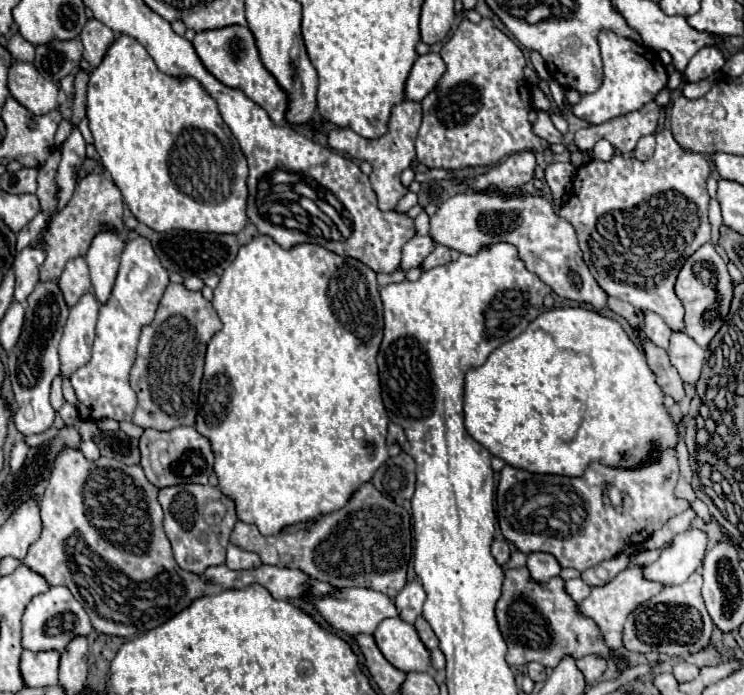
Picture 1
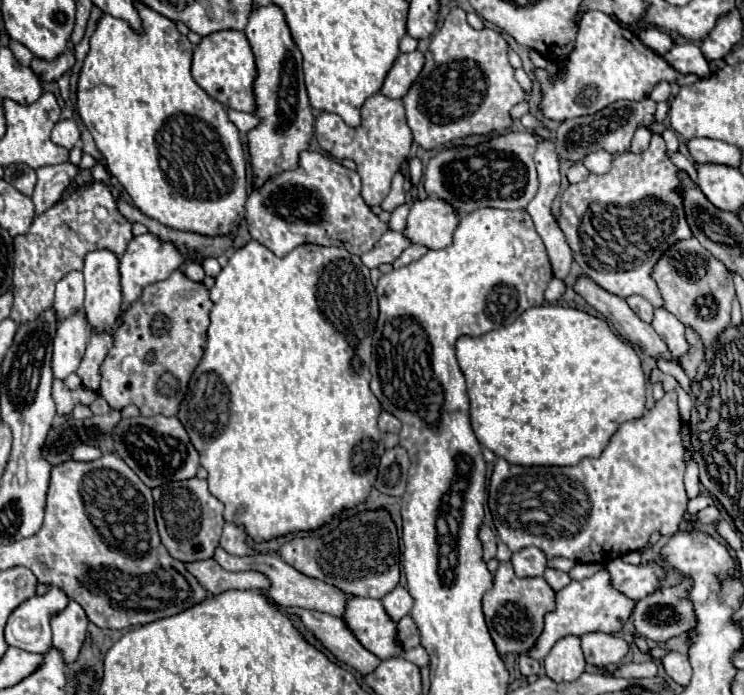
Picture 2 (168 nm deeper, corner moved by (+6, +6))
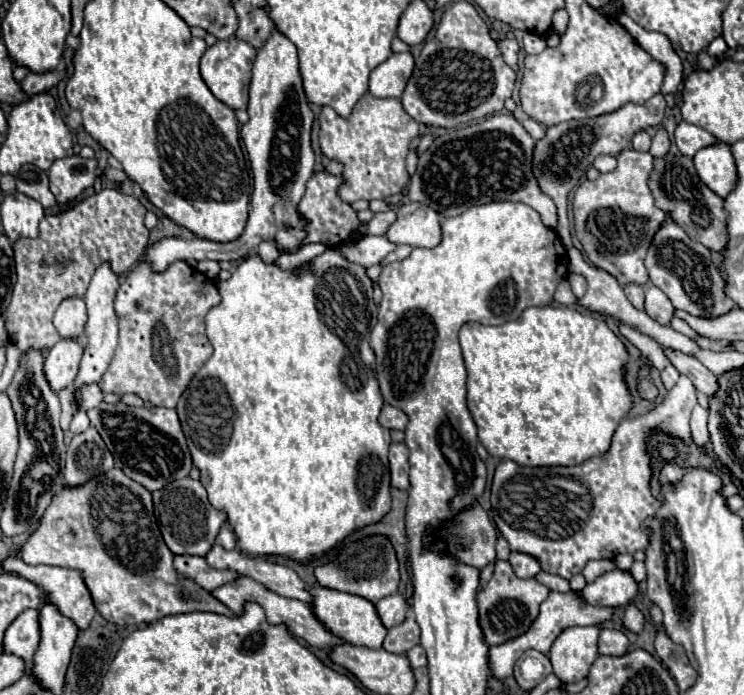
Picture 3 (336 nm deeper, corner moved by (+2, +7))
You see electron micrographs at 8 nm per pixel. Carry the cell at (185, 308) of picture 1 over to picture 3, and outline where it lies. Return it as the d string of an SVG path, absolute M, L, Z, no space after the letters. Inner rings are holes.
M141 259L121 281L115 297L119 345L107 373L99 381L101 391L135 393L153 405L175 407L193 375L213 355L205 335L205 315L219 301L217 285L185 261L175 261L165 271L155 273Z

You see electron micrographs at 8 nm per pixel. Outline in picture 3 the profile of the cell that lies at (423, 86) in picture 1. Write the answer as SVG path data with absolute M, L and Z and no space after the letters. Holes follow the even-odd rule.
M393 53L369 75L369 93L373 97L401 97L413 71L411 53Z

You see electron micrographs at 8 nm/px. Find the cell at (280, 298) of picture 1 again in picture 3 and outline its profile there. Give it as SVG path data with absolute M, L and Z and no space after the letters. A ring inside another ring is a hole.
M335 249L325 251L313 259L311 267L305 267L299 275L293 271L281 271L277 265L265 265L261 257L247 257L231 275L231 279L219 285L221 303L213 307L207 317L207 337L215 349L213 357L201 367L201 371L191 379L189 387L183 391L177 413L187 437L187 447L193 459L193 467L201 471L199 481L207 489L209 503L227 515L227 523L233 527L237 537L237 547L247 555L279 555L303 565L327 555L337 543L341 543L353 531L381 521L391 509L391 483L389 483L389 431L379 425L377 417L383 407L383 397L379 393L379 383L375 377L375 353L369 347L369 333L377 323L377 305L373 303L373 283L365 275L365 267L345 261Z

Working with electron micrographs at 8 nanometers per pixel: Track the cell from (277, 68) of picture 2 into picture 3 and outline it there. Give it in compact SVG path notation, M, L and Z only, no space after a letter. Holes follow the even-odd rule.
M273 29L273 35L265 43L265 47L257 51L257 59L253 63L253 77L251 77L247 111L249 111L249 123L245 123L241 127L241 139L245 143L249 163L251 163L251 171L253 171L253 195L251 195L249 221L247 221L247 227L245 227L243 235L239 239L231 241L231 243L215 243L215 241L209 241L209 239L199 239L199 237L195 237L191 241L189 239L177 239L177 237L165 237L145 251L145 259L153 265L155 271L165 271L177 259L183 259L183 261L213 259L213 261L235 263L235 261L241 261L241 259L249 257L249 253L253 253L255 247L261 241L275 241L279 251L283 251L283 253L295 253L303 247L303 241L307 237L307 233L305 233L307 219L303 219L297 205L299 205L299 201L305 193L305 183L313 175L313 163L315 163L315 155L313 155L313 149L311 149L313 111L309 109L307 97L305 97L305 91L303 91L303 83L301 83L301 75L299 75L297 49L277 29Z

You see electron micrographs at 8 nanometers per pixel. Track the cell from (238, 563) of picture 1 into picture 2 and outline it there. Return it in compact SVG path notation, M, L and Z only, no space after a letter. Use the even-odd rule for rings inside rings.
M217 548L215 550L215 556L213 556L225 570L257 570L257 572L263 572L269 582L271 582L271 588L269 588L269 596L275 604L279 606L287 606L287 608L305 608L305 610L317 610L317 612L325 612L325 614L331 614L331 616L337 616L337 618L343 618L345 616L345 608L347 608L347 602L351 598L355 598L353 594L347 594L323 580L315 580L315 578L309 578L305 574L301 574L299 570L295 570L293 566L289 566L283 558L275 556L275 554L257 554L257 556L233 556L229 552L225 552L223 548Z

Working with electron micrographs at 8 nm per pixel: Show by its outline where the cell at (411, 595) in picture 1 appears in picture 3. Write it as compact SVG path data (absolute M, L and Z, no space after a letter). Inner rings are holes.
M401 593L383 597L381 601L375 603L375 611L377 611L377 615L379 615L385 629L391 629L391 627L403 623L405 617L407 617L409 607L411 605L405 601L405 597Z

